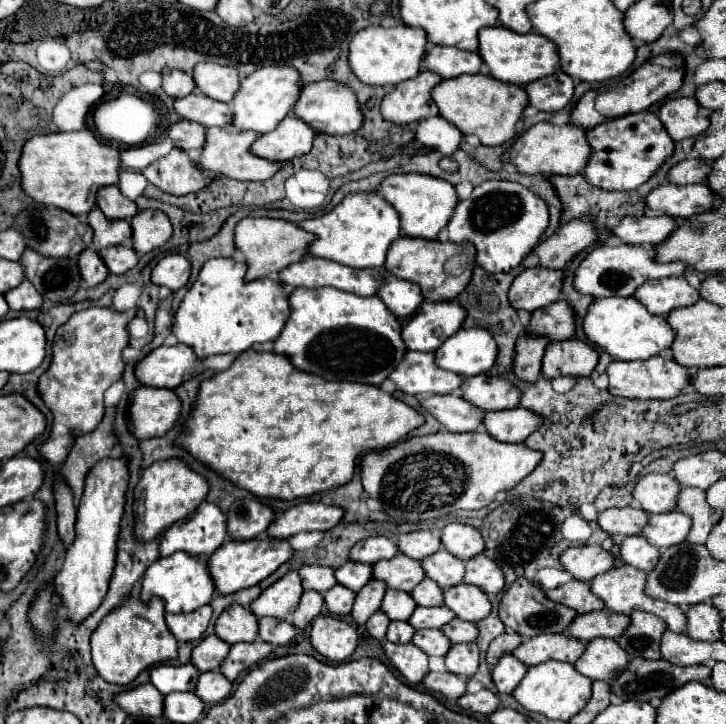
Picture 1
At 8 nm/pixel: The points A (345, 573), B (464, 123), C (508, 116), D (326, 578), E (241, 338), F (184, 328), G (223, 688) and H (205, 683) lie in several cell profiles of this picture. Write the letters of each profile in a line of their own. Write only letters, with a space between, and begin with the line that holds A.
A
B C
D
E F
G H

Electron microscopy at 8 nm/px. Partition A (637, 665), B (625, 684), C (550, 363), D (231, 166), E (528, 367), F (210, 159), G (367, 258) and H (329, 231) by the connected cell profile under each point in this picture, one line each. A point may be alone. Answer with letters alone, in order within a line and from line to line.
A B
C
D F
E
G H

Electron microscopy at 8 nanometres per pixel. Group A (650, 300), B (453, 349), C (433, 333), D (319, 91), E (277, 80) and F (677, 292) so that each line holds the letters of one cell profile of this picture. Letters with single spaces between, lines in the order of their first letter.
A F
B
C
D
E

